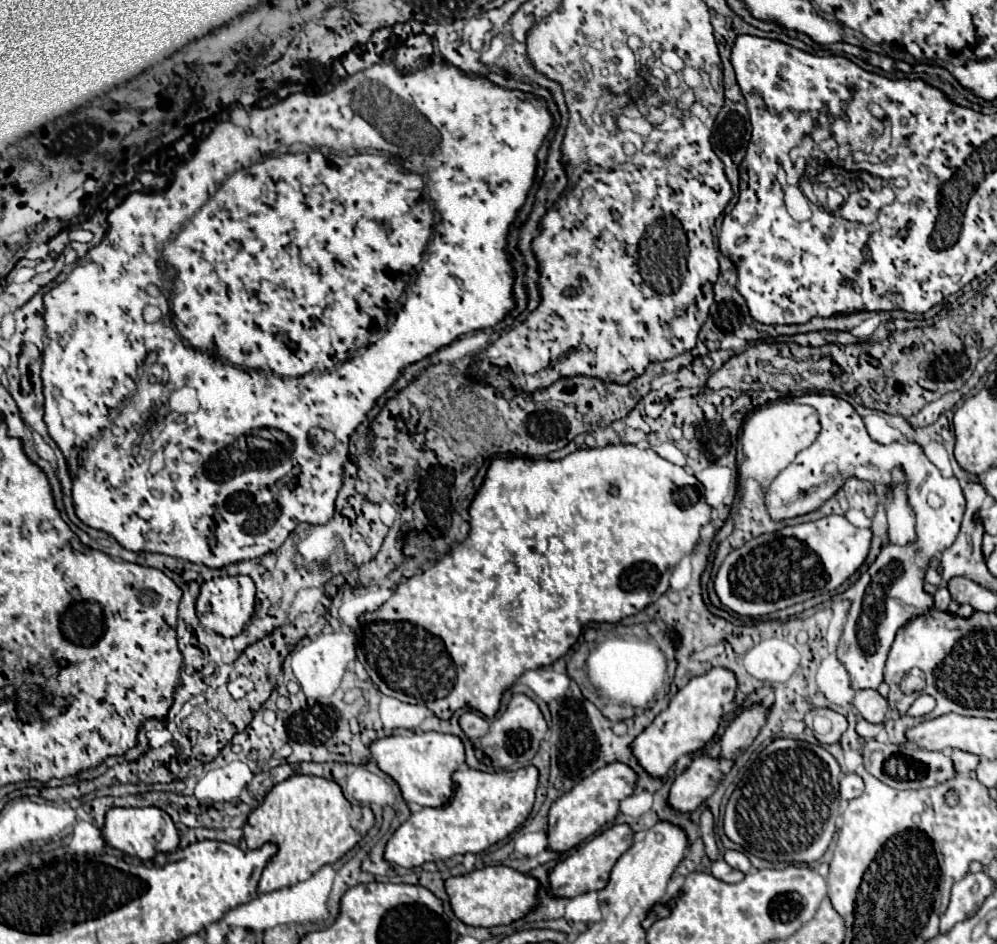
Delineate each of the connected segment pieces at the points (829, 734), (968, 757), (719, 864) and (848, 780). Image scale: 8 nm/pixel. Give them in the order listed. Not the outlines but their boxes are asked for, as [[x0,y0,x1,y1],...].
[[805,708,847,744],[951,750,979,774],[711,860,745,884],[839,774,863,800]]

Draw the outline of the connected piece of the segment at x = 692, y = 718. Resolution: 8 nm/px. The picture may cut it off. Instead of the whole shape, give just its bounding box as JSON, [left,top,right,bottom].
[633,668,737,776]

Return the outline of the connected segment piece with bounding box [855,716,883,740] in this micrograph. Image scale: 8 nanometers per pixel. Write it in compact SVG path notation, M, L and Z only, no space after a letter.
M857 716L857 734L861 736L861 738L865 738L865 740L871 740L871 738L875 738L881 730L883 730L883 726L881 724L871 724L871 722L867 722L867 720L863 720L861 716Z

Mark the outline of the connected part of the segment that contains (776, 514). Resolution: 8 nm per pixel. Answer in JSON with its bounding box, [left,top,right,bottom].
[765,394,947,688]

